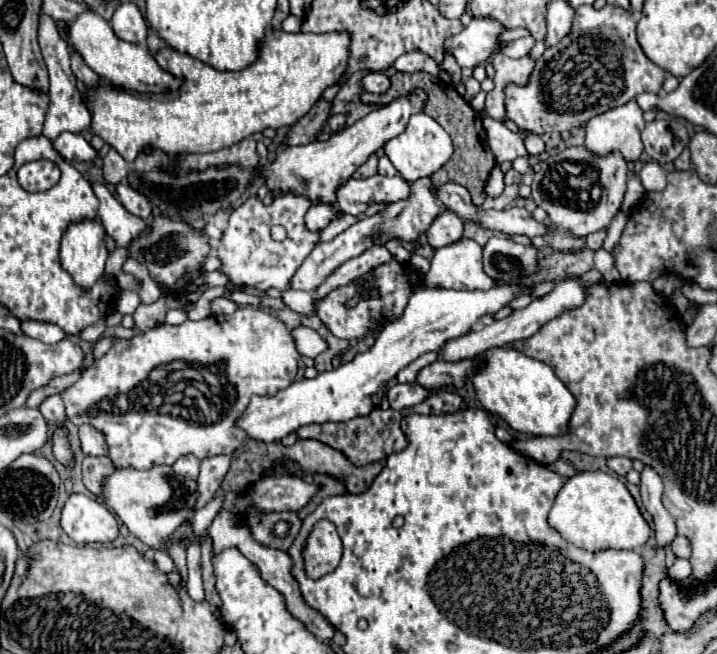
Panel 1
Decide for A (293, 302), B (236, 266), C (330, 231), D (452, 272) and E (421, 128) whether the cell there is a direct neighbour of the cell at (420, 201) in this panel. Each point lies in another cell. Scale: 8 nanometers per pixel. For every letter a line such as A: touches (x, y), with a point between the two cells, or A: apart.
A: touches (300, 290)
B: touches (302, 263)
C: touches (340, 232)
D: apart
E: touches (420, 178)

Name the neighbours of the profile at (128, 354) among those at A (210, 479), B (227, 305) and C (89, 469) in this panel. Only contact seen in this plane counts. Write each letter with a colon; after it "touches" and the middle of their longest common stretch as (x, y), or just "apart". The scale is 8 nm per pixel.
A: touches (215, 455)
B: touches (225, 313)
C: touches (111, 460)

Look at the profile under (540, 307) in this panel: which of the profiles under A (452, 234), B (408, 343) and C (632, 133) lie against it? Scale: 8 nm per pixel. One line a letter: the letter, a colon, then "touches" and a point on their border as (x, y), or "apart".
A: apart
B: touches (457, 337)
C: apart

